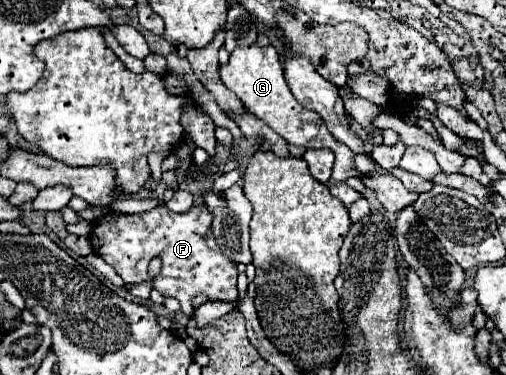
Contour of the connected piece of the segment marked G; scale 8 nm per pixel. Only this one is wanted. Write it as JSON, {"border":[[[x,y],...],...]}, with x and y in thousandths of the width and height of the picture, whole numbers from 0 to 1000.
{"border":[[[496,117],[496,123],[464,128],[453,144],[453,165],[433,171],[433,203],[437,203],[441,224],[457,245],[468,251],[468,261],[480,272],[480,283],[492,299],[500,299],[508,315],[524,320],[571,384],[603,389],[603,395],[650,395],[650,400],[662,405],[666,427],[660,432],[656,469],[644,488],[648,499],[662,491],[662,485],[686,480],[694,469],[713,469],[713,459],[706,459],[702,443],[698,443],[698,405],[678,379],[658,368],[658,357],[646,347],[638,315],[630,304],[599,288],[583,267],[575,240],[567,235],[567,219],[559,208],[559,176],[555,176],[555,160],[551,160],[551,144],[547,144],[543,123]]]}

